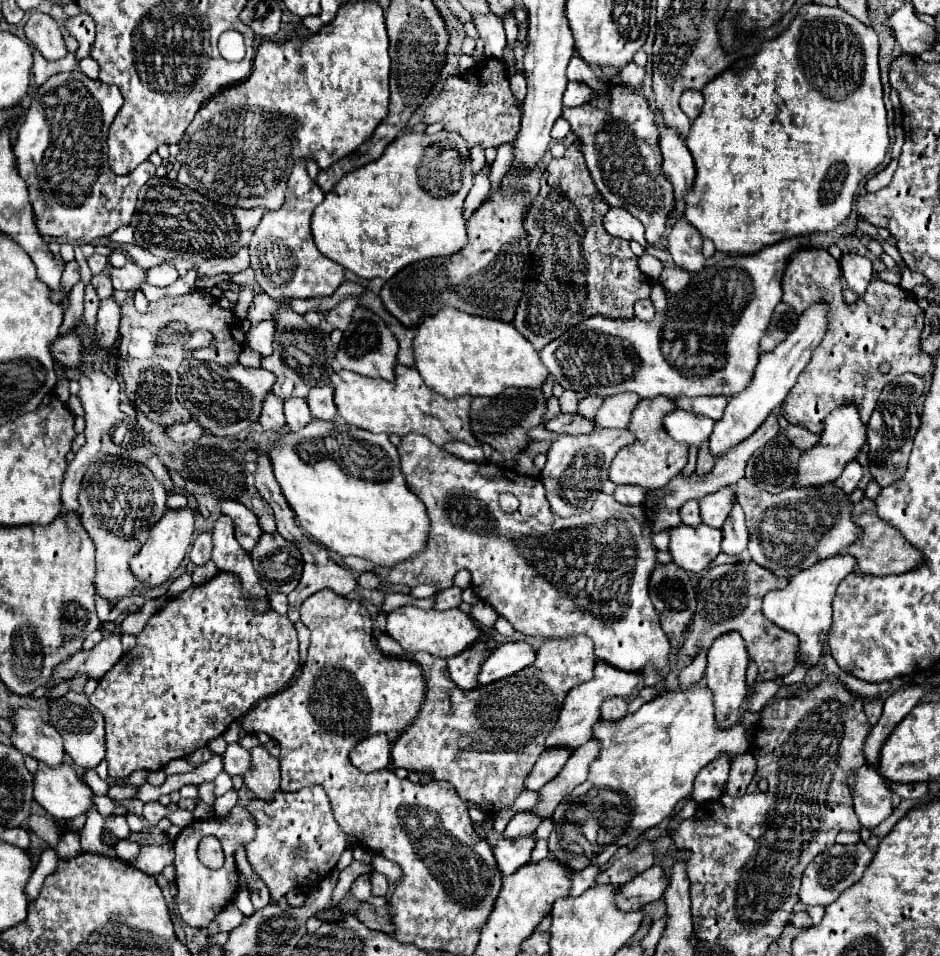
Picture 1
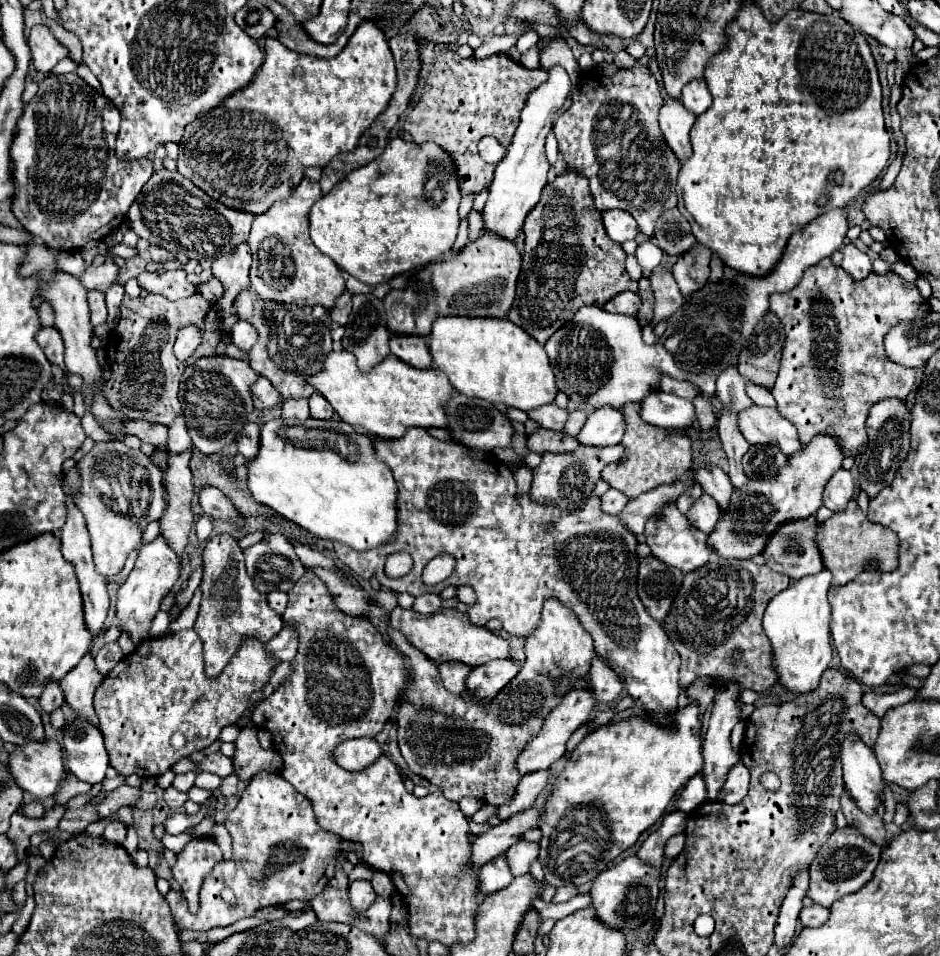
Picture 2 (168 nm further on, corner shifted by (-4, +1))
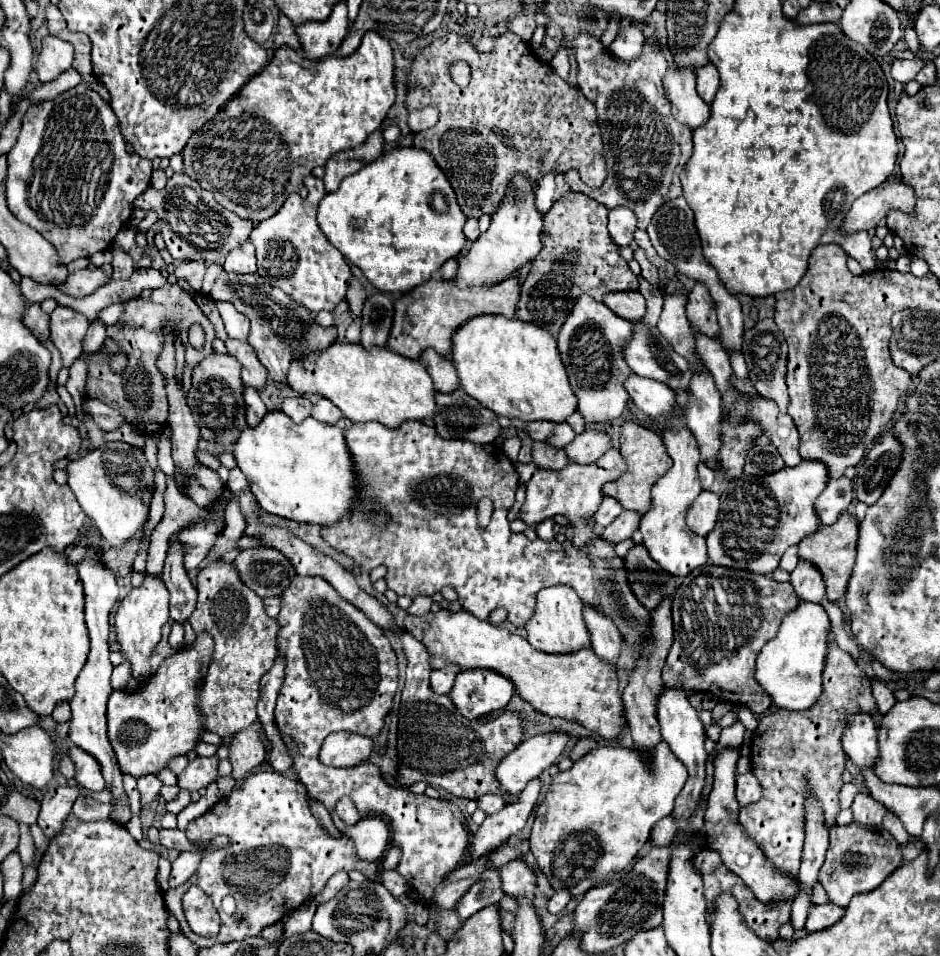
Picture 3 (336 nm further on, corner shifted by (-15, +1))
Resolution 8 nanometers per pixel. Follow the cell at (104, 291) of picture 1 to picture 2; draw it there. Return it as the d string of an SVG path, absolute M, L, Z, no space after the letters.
M90 290L88 292L88 304L90 304L90 320L94 326L100 326L106 322L106 302L104 302L104 292L100 290Z

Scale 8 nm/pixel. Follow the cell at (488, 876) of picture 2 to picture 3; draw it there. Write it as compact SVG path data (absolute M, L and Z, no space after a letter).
M485 870L479 882L475 882L475 886L471 886L471 890L467 890L467 894L463 894L463 898L457 902L455 912L459 914L461 922L465 922L475 912L491 904L497 904L501 896L503 896L503 890L499 882L499 870Z

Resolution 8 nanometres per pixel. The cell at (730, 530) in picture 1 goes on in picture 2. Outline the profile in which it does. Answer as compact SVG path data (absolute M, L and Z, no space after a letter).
M702 466L702 468L696 468L696 478L700 480L702 490L720 504L724 514L728 514L732 490L734 490L728 474L718 466Z

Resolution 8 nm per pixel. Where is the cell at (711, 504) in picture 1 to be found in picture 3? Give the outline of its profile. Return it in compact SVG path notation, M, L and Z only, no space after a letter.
M703 490L695 502L691 502L691 510L687 510L687 528L691 528L699 536L707 536L717 522L719 514L719 496Z

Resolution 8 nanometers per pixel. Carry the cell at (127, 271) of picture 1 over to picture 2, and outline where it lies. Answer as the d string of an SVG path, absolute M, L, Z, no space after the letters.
M108 258L108 260L106 260L102 266L98 266L98 268L88 266L88 270L86 270L84 276L80 278L80 282L84 284L86 290L98 288L98 290L106 292L106 290L118 280L118 272L120 272L120 268Z

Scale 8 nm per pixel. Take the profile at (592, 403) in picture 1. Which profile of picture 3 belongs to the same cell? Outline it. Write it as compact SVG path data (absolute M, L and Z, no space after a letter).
M563 422L563 424L555 426L555 430L551 432L551 438L547 438L545 442L547 442L549 446L563 448L563 446L567 446L567 444L569 444L573 438L575 438L575 432L573 432L573 428L571 428L567 422Z

